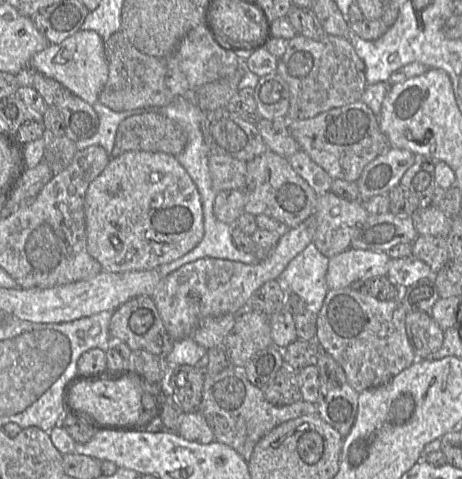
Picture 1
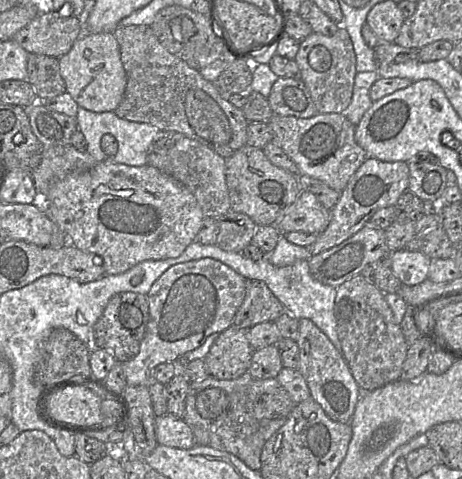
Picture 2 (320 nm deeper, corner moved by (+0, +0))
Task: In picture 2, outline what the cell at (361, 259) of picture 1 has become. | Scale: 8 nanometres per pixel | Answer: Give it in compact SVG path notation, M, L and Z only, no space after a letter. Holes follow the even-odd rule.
M401 249L389 253L389 266L404 285L417 285L428 279L431 259L421 251Z

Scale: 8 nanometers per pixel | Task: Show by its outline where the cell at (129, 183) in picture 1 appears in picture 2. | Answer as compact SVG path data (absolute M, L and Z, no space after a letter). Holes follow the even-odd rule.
M114 161L100 162L90 170L71 173L56 182L39 203L66 235L68 243L95 255L106 275L121 274L146 260L180 256L195 241L205 218L198 201L187 187L149 164L129 166Z

